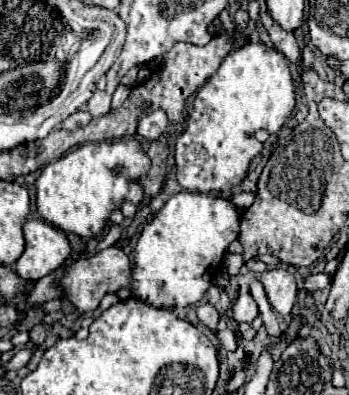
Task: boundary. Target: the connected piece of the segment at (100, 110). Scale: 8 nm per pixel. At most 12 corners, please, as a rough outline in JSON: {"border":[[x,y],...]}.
{"border":[[95,90],[87,102],[89,112],[107,116],[111,110],[111,96]]}

